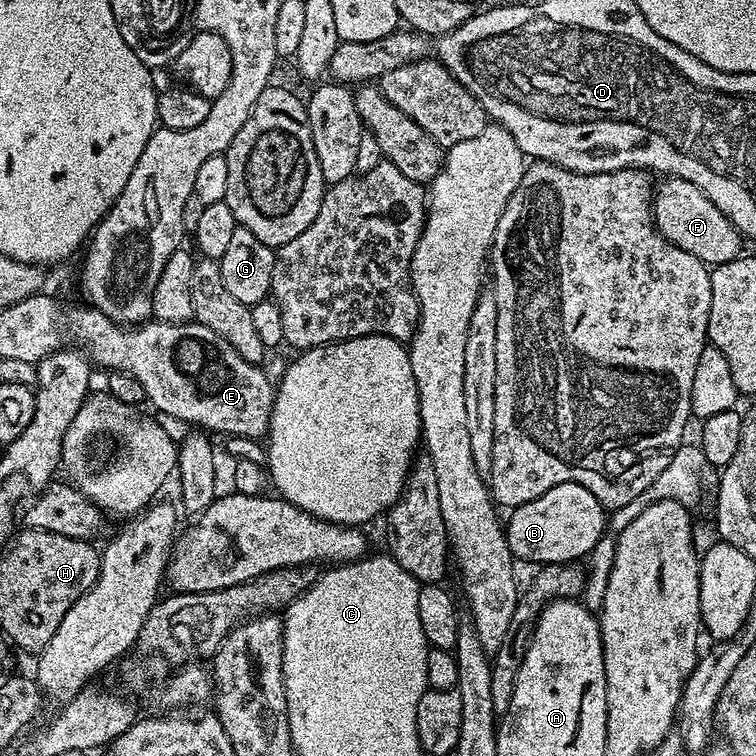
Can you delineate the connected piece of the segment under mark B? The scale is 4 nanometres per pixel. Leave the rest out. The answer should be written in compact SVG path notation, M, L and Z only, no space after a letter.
M562 482L546 490L546 494L542 494L537 500L511 509L509 516L512 517L506 520L506 535L513 557L517 561L525 560L528 564L536 564L535 566L579 561L579 556L587 557L594 550L595 544L606 536L605 508L600 505L598 498L594 498L594 494L590 494L590 490L586 490L586 486L574 482Z

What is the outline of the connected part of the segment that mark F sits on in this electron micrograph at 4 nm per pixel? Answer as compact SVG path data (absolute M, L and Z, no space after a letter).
M669 175L661 179L654 192L652 201L652 219L656 229L674 246L686 250L686 254L694 254L704 264L715 266L735 260L741 255L742 237L739 230L732 225L730 218L694 186L694 182L684 180L680 176Z

